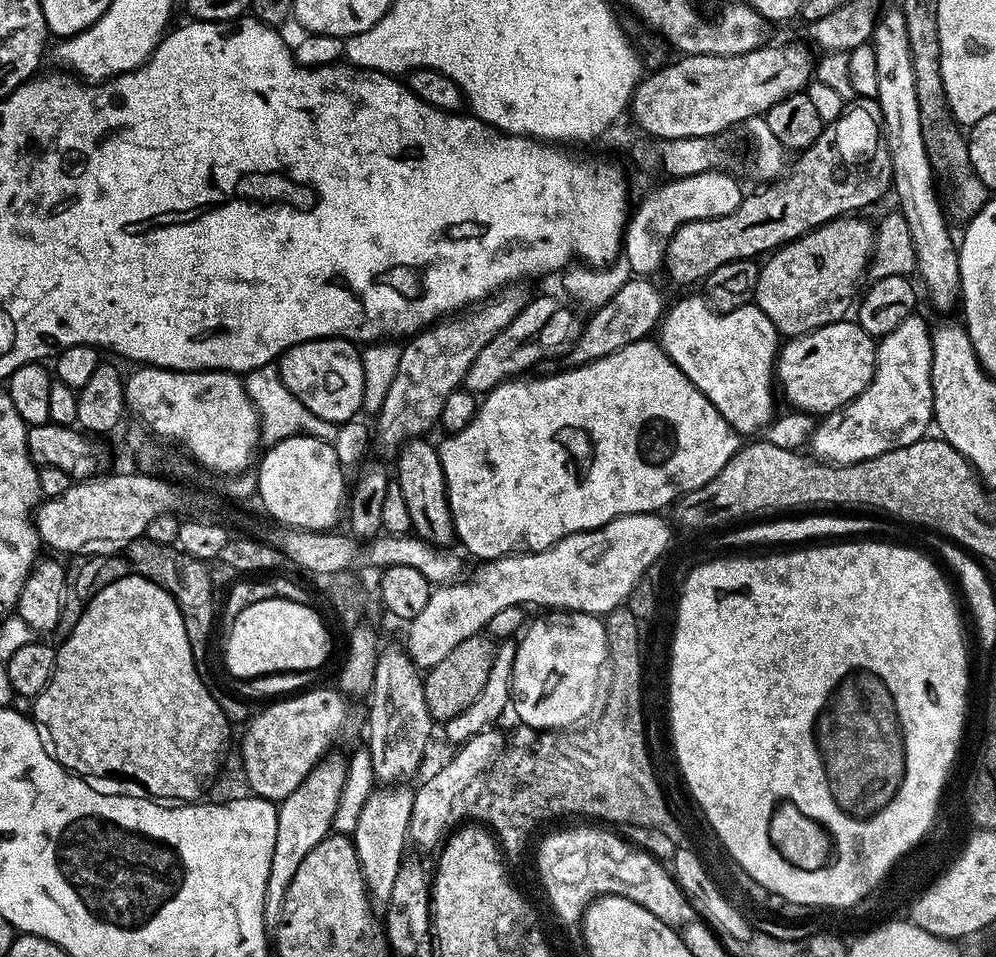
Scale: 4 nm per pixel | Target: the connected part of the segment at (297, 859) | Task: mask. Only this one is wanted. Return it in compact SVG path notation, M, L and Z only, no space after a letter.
M325 755L302 778L302 786L294 790L294 794L279 801L278 834L274 838L274 858L270 858L270 878L266 878L266 902L264 903L264 925L269 930L275 930L282 918L282 902L286 898L286 890L298 874L298 866L302 866L306 854L318 846L333 831L334 812L338 808L339 798L346 783L348 761L344 756Z

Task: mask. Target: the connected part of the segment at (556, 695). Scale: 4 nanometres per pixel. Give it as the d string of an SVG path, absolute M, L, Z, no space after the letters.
M552 610L541 620L536 620L523 629L514 658L511 711L516 711L519 723L525 728L541 730L568 730L579 725L580 720L596 704L596 691L600 688L600 671L609 663L608 642L604 620L588 612Z

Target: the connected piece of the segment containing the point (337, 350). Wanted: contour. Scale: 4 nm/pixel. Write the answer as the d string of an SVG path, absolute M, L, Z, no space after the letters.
M334 336L307 340L285 350L279 357L278 367L286 390L290 390L290 394L310 410L310 414L326 422L337 426L345 424L348 420L357 419L363 409L364 361L361 349L353 341Z

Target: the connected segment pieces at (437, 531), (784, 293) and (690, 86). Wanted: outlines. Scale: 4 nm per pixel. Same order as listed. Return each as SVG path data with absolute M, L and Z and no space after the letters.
M421 438L418 440L407 440L401 446L399 452L394 457L396 472L394 468L394 482L402 490L402 498L406 498L406 506L410 509L412 519L412 532L422 540L427 540L430 544L448 546L456 540L456 530L450 506L448 505L448 495L446 494L446 478L442 474L442 462L440 461L440 450L435 443L431 444L431 439Z
M856 214L841 216L829 224L815 228L813 232L791 240L783 248L776 249L760 264L760 277L756 287L755 304L774 322L777 332L784 338L805 336L827 324L845 319L853 311L854 301L861 291L860 279L866 276L874 255L874 228Z
M807 43L771 44L733 56L681 55L676 58L680 60L674 61L673 64L668 62L649 71L636 85L630 105L630 117L632 116L633 122L640 127L639 131L643 135L658 139L719 137L727 128L732 128L735 124L743 125L746 120L768 112L774 102L782 102L782 98L805 91L813 79L813 49Z

